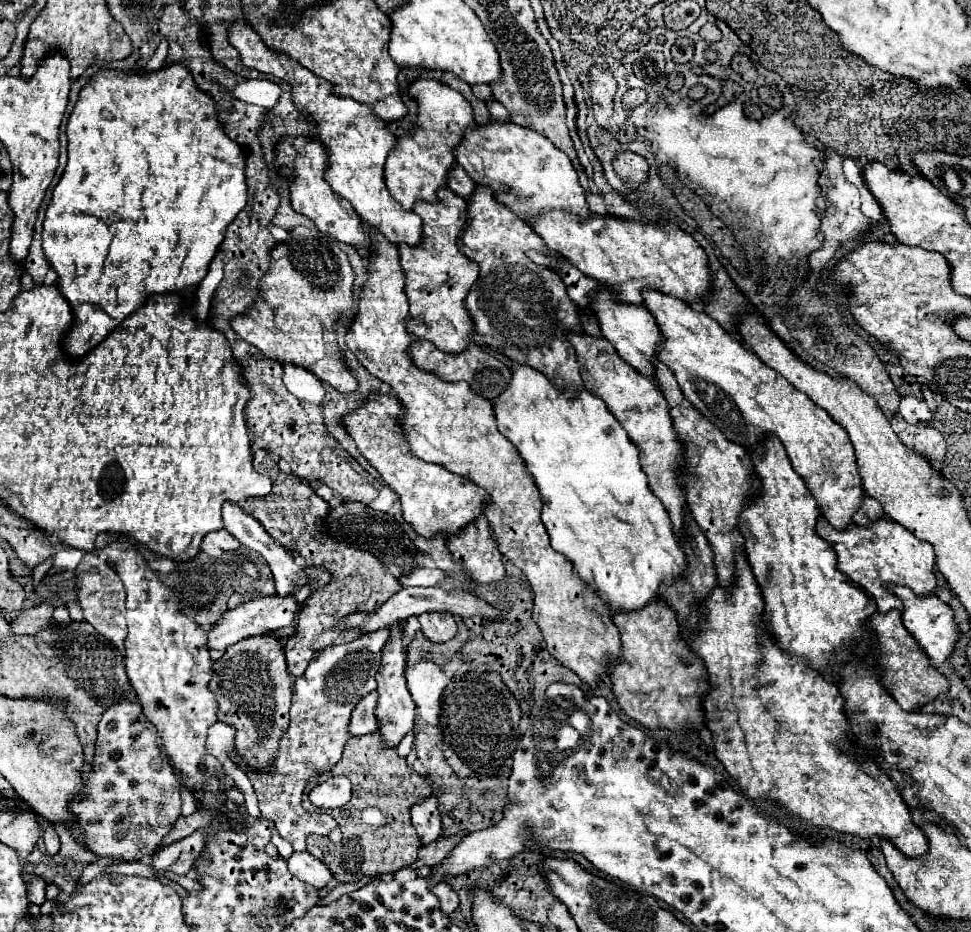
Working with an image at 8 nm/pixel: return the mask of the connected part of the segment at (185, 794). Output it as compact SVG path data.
M179 777L179 783L181 783L181 817L187 817L187 815L191 815L191 813L195 813L197 809L193 809L193 797L189 795L189 789L187 789L187 785L183 785L183 781L181 781L181 777Z

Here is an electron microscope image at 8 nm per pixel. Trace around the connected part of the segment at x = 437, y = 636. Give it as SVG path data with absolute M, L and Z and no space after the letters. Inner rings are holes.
M423 613L419 617L419 623L425 637L433 643L445 643L457 633L457 623L451 613Z

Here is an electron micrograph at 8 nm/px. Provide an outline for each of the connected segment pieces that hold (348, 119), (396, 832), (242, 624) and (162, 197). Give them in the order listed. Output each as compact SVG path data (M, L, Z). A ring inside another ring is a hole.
M235 23L229 31L229 37L247 67L289 81L293 87L293 99L299 105L299 109L313 115L313 119L317 121L319 139L329 151L329 167L325 171L325 179L333 187L333 191L349 199L355 211L359 213L359 217L367 221L375 231L385 235L389 241L393 241L395 245L397 243L407 243L409 247L419 245L423 237L421 217L415 213L407 213L389 195L385 187L385 179L383 179L385 161L397 143L397 139L391 135L387 125L381 119L377 119L367 105L357 103L343 95L335 95L333 85L307 71L297 61L289 59L285 53L275 53L273 49L269 49L261 41L261 37L245 23Z
M379 731L363 737L351 737L345 743L339 763L325 775L343 775L353 785L351 801L339 809L315 807L307 797L313 789L313 783L309 783L303 793L305 811L333 815L343 833L343 839L337 845L329 837L319 837L319 843L311 843L311 837L307 837L307 851L313 857L321 859L337 881L345 883L357 881L363 875L375 877L383 873L395 873L397 869L409 867L417 861L419 849L423 845L409 821L409 805L433 793L427 775L419 775L413 767L409 767L407 759L399 757L395 747L383 747L383 737Z
M267 595L267 597L255 597L249 599L245 603L239 603L233 609L227 609L221 619L209 629L207 633L207 647L209 651L217 651L217 653L225 653L225 649L237 641L241 641L243 637L249 635L259 635L265 631L275 631L281 627L289 627L295 625L297 621L297 613L299 613L299 603L295 599L295 595Z
M175 63L169 67L161 67L157 71L119 71L119 69L99 69L81 89L79 99L75 103L75 109L67 123L67 167L53 189L49 207L45 211L43 221L43 249L47 261L55 267L59 275L59 291L69 301L75 321L65 337L65 351L71 357L81 357L89 349L97 347L129 313L139 309L149 293L193 293L201 279L207 275L207 267L211 259L215 257L227 225L233 221L233 217L245 207L247 203L247 181L245 181L245 153L237 141L227 137L225 125L217 117L215 101L209 93L203 93L195 81L189 69L183 63Z

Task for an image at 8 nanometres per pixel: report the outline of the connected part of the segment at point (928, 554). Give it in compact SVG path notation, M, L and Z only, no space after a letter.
M819 519L817 533L835 549L837 569L845 573L857 587L869 593L877 601L877 609L881 613L889 613L891 609L901 611L901 601L893 593L889 593L885 585L907 585L917 597L929 597L937 589L933 547L917 539L909 529L901 527L895 521L879 519L869 527L849 525L849 529L837 531L829 527L825 519Z

